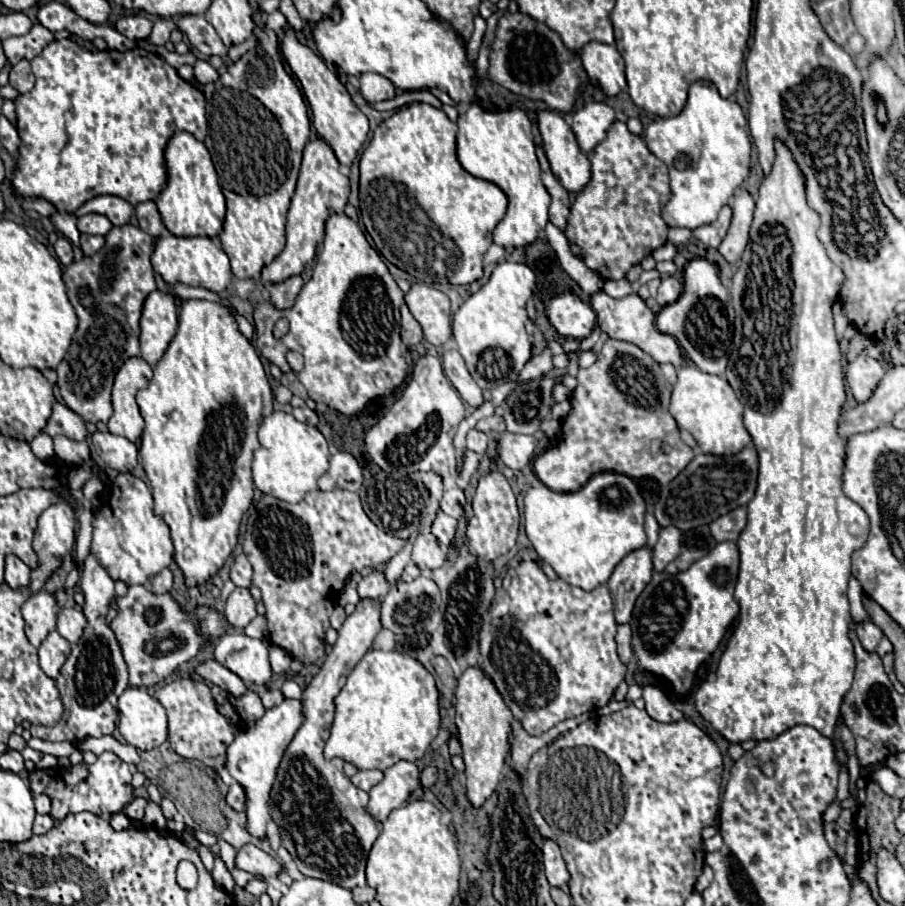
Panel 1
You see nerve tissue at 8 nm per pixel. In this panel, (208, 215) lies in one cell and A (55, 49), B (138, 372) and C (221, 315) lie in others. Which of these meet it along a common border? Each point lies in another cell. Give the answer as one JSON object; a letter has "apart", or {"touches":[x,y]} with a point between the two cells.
{"A":{"touches":[165,159]},"B":"apart","C":"apart"}

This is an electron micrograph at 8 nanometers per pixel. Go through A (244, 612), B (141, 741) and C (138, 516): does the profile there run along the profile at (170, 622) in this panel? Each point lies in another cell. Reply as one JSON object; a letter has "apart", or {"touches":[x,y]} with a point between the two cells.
{"A":{"touches":[227,622]},"B":{"touches":[140,686]},"C":{"touches":[136,584]}}

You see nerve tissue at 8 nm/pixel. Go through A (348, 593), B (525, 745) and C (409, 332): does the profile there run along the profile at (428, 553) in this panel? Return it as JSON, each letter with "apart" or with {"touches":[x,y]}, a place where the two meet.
{"A":"apart","B":"apart","C":"apart"}

